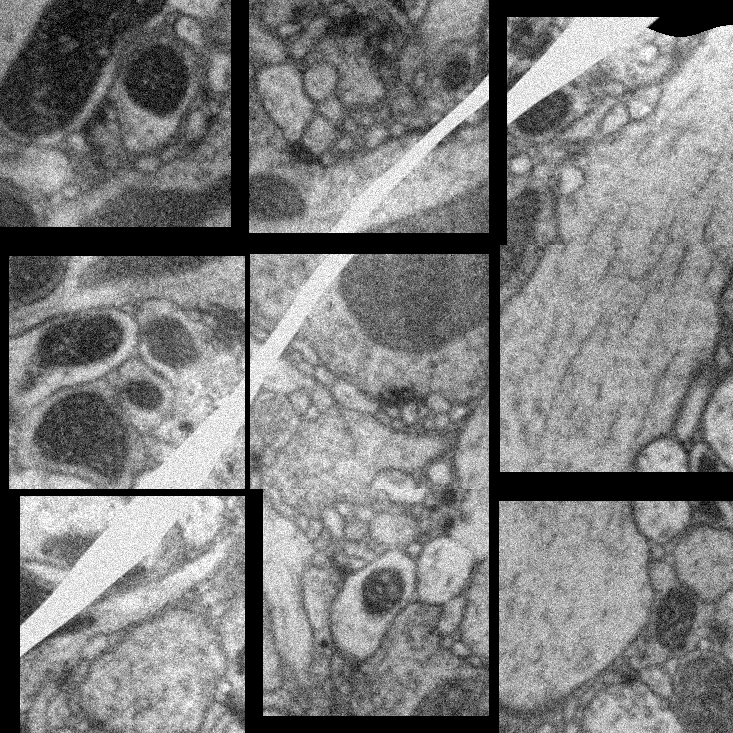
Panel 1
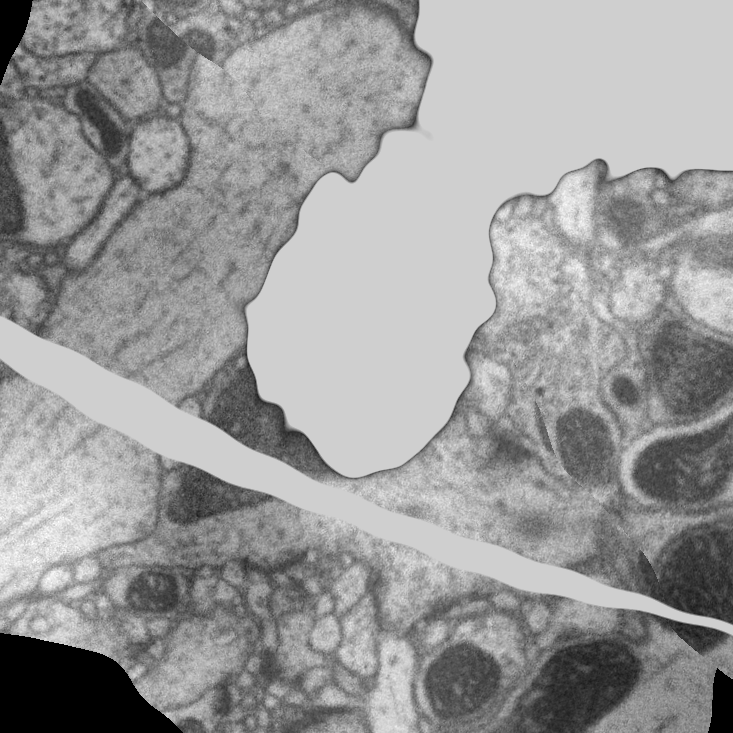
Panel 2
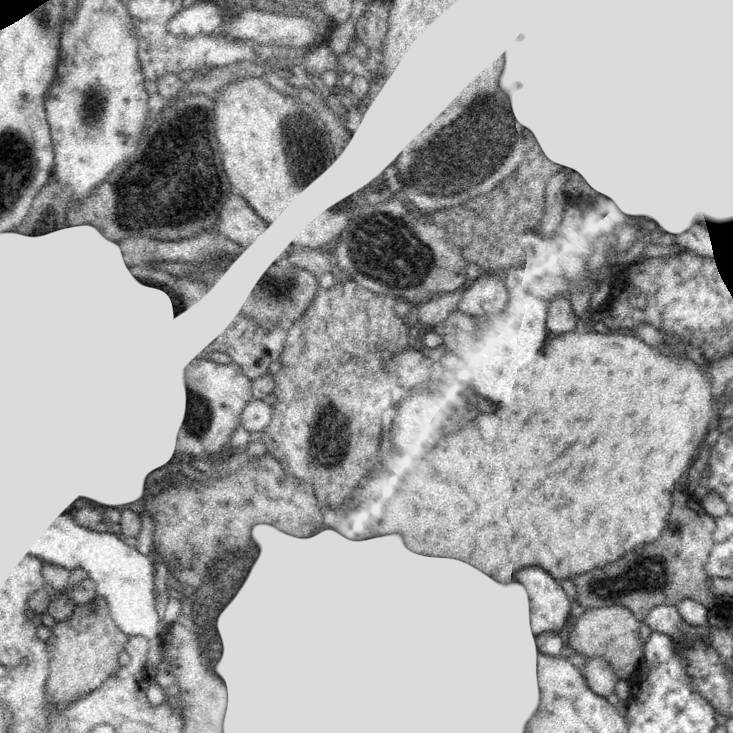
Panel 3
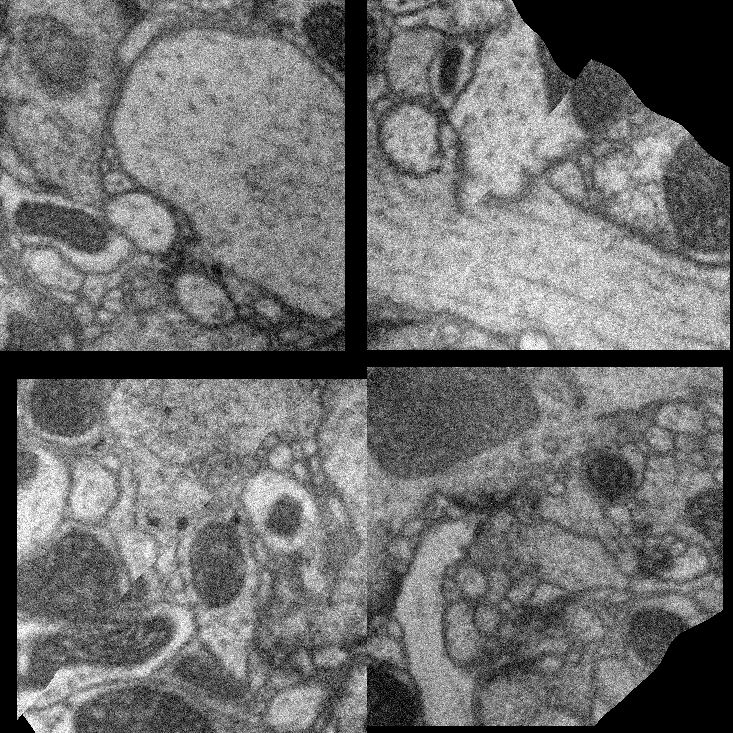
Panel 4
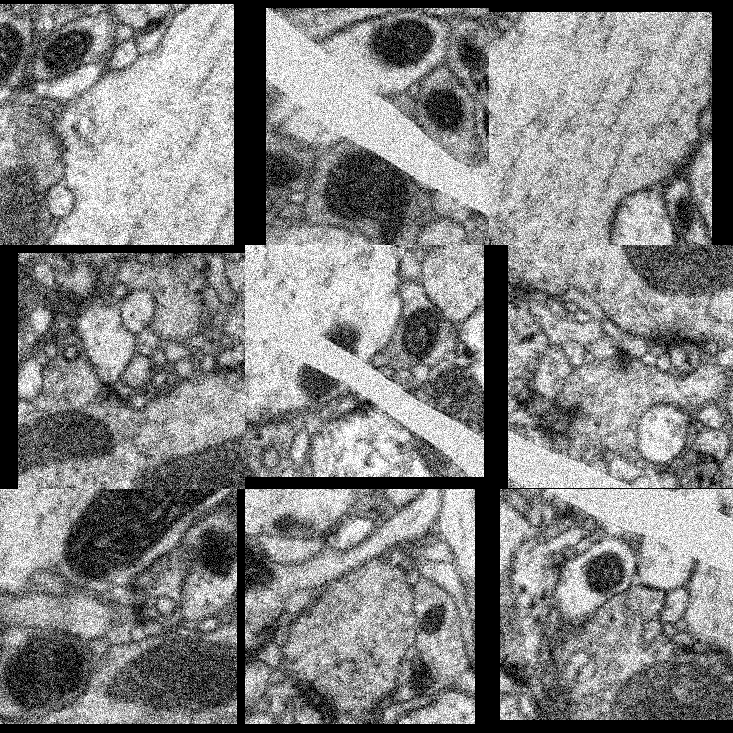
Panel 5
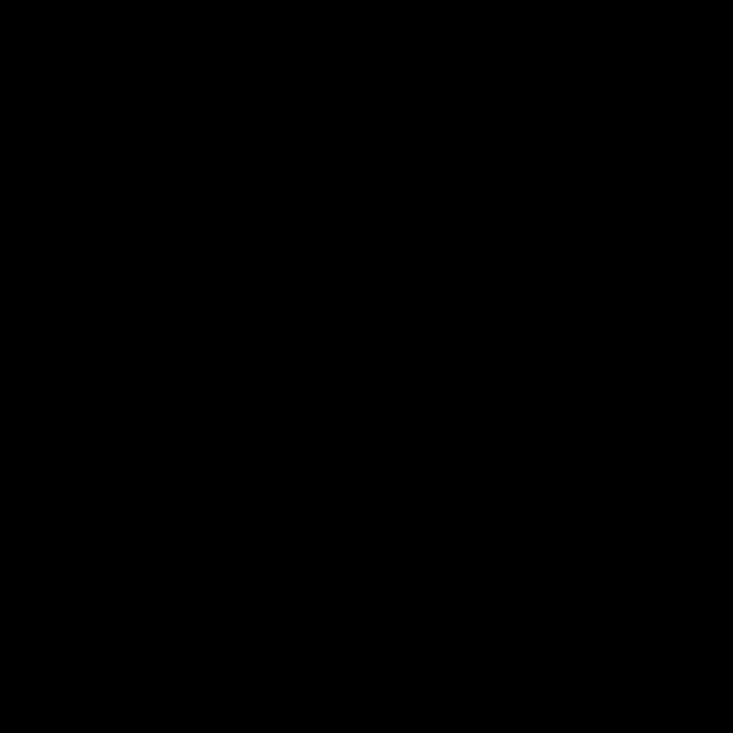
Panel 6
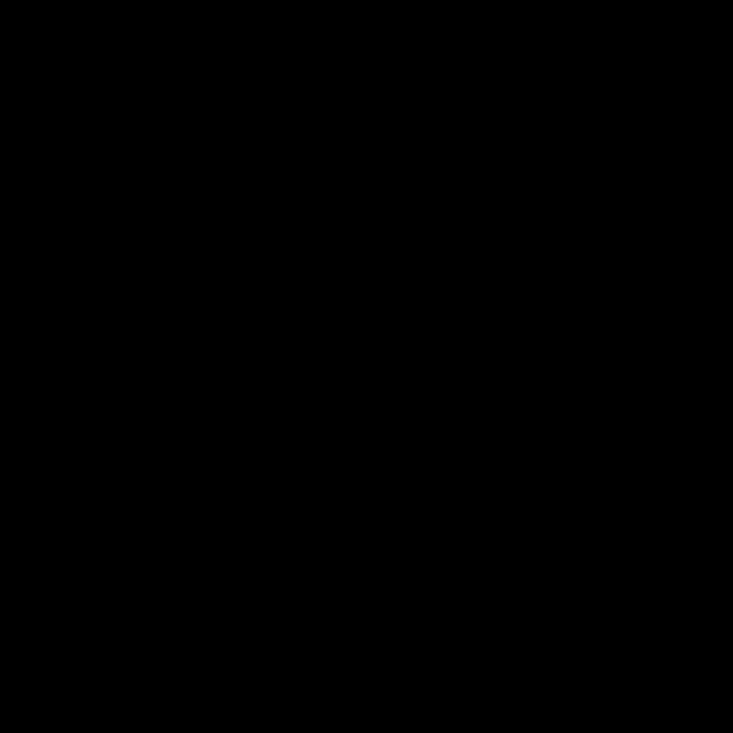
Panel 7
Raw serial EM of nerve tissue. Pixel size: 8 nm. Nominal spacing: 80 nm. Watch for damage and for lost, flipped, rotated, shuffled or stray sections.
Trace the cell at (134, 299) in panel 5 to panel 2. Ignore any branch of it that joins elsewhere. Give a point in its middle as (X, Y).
(325, 638)

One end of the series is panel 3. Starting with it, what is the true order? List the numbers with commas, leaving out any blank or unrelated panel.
3, 4, 2, 1, 5

